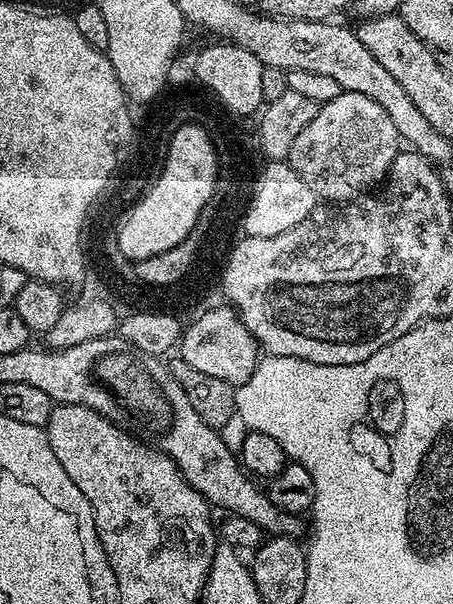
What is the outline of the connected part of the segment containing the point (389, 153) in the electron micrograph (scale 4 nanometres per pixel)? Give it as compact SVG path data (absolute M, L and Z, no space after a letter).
M340 90L339 95L322 104L317 117L301 129L297 141L293 141L293 149L289 149L286 162L320 200L350 203L386 180L387 171L400 149L397 129L393 121L389 121L389 113L385 113L377 101L361 93Z

